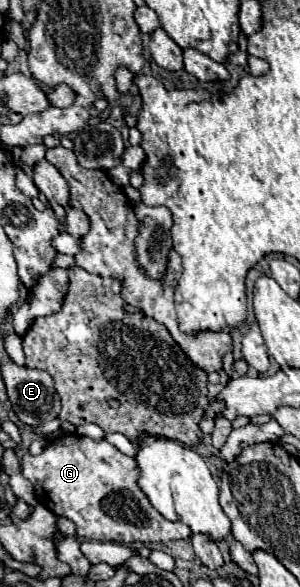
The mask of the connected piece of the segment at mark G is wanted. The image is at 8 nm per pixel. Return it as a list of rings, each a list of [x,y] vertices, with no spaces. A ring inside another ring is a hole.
[[[61,433],[55,441],[47,443],[39,455],[31,455],[29,451],[21,459],[23,477],[29,479],[35,487],[37,501],[51,509],[57,517],[65,517],[75,523],[77,535],[89,541],[115,541],[115,543],[171,543],[177,539],[189,539],[191,529],[183,521],[167,521],[147,499],[147,495],[139,489],[135,481],[135,459],[123,455],[105,439],[81,437],[75,433]]]

